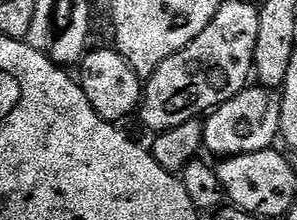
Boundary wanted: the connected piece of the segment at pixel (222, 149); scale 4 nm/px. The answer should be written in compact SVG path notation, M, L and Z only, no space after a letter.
M247 87L235 99L227 99L220 107L204 118L204 148L210 149L217 159L238 157L270 148L278 140L281 131L280 92L264 87Z

